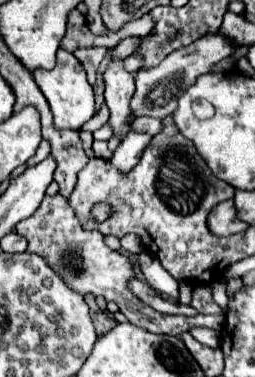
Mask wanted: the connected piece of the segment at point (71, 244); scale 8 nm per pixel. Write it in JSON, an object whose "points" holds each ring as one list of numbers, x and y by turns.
{"points":[[46,194,40,208,28,220,22,220,16,226,16,232,28,240,28,252,36,252,44,256,44,260,48,260,48,264,52,264,52,268,56,268,56,272,64,276,70,288,74,288,80,294,92,292,94,296,104,296,106,300,114,300,118,308,124,312,124,316,140,328,146,328,154,334,170,334,170,336,180,336,182,332,188,332,194,326,204,326,212,330,224,328,226,322,224,316,202,316,202,314,194,318,172,316,172,314,160,314,150,306,146,306,144,302,140,302,128,290,129,280,135,277,129,258,126,258,122,252,110,250,104,244,104,236,100,232,86,232,82,224,76,220,68,200,60,194,56,196]]}

